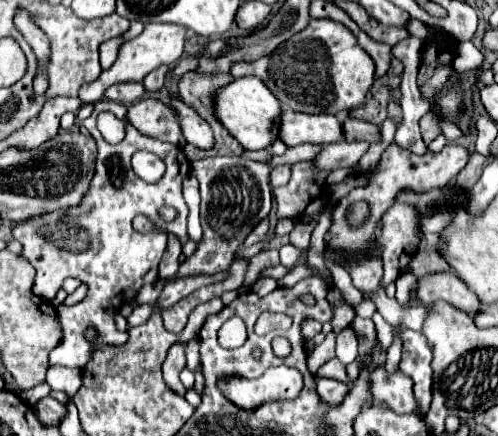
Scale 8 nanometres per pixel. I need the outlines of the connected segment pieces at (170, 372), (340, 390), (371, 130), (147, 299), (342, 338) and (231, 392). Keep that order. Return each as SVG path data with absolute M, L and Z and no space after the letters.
M175 343L169 353L167 353L167 359L163 361L163 377L165 377L165 383L167 387L177 393L177 395L185 395L185 387L179 379L179 373L183 371L185 367L185 345L183 343Z
M317 379L317 391L319 391L319 397L329 405L339 405L347 395L349 385L335 379Z
M349 117L343 127L345 127L345 139L347 141L367 141L367 143L381 141L381 129L373 123Z
M158 280L153 284L143 286L139 290L139 293L137 294L135 301L138 304L155 303L155 301L157 301L157 298L161 294L164 285L165 285L164 281Z
M347 327L347 331L339 333L337 337L337 357L343 365L349 365L357 359L357 335L351 327Z
M289 365L267 369L259 379L221 377L221 393L239 409L255 409L267 401L295 399L303 389L303 375Z

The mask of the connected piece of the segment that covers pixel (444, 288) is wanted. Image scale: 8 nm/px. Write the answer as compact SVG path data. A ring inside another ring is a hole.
M433 273L421 277L417 283L417 297L425 305L433 305L435 301L445 301L469 315L481 311L479 297L455 273Z

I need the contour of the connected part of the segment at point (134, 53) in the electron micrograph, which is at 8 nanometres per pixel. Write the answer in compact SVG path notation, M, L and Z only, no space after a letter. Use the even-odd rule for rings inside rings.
M149 23L145 25L143 33L131 41L125 41L119 47L117 59L115 63L105 69L97 81L83 85L79 89L79 99L83 103L97 103L103 99L103 91L115 83L127 83L127 81L143 81L147 73L151 73L153 69L161 67L161 65L175 65L179 61L179 57L183 55L183 43L185 43L185 35L187 29L173 25L173 23Z

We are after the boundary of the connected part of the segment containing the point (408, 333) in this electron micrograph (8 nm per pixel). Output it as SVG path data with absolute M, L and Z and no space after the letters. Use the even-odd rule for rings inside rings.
M395 329L395 335L403 335L403 357L401 371L413 377L415 397L419 401L419 415L423 417L431 405L433 395L433 369L431 369L431 347L423 333L411 329Z

